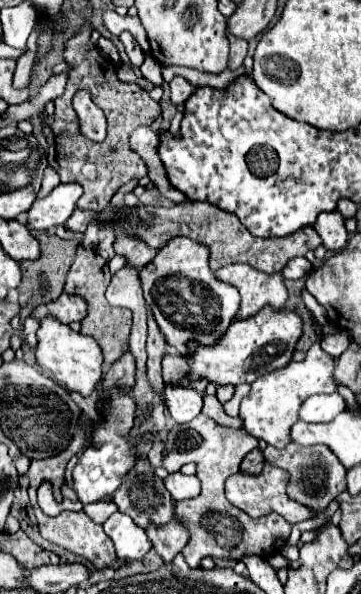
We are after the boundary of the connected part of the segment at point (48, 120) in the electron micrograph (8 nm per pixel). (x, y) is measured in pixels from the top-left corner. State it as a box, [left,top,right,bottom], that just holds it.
[41,25,161,213]

